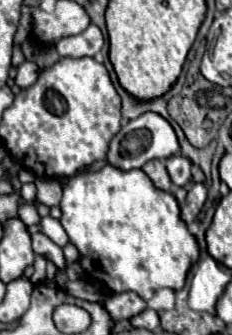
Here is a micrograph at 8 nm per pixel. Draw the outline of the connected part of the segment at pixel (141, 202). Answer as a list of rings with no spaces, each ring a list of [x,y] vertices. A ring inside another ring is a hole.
[[[105,164],[101,170],[71,176],[63,190],[61,200],[61,226],[69,240],[79,250],[79,262],[89,272],[89,278],[105,284],[111,292],[137,292],[143,300],[149,300],[159,288],[181,290],[189,268],[199,258],[199,244],[181,220],[179,204],[171,192],[163,192],[151,186],[151,180],[143,170],[119,170]]]

